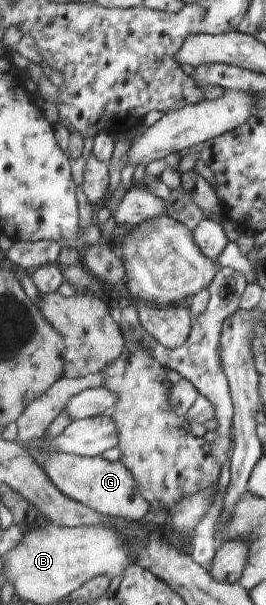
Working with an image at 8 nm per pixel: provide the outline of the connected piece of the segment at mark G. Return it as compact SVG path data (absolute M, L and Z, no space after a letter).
M55 453L44 467L51 480L67 496L103 514L141 522L153 510L152 504L140 493L136 476L122 460L110 461L103 455L86 457L71 453Z

